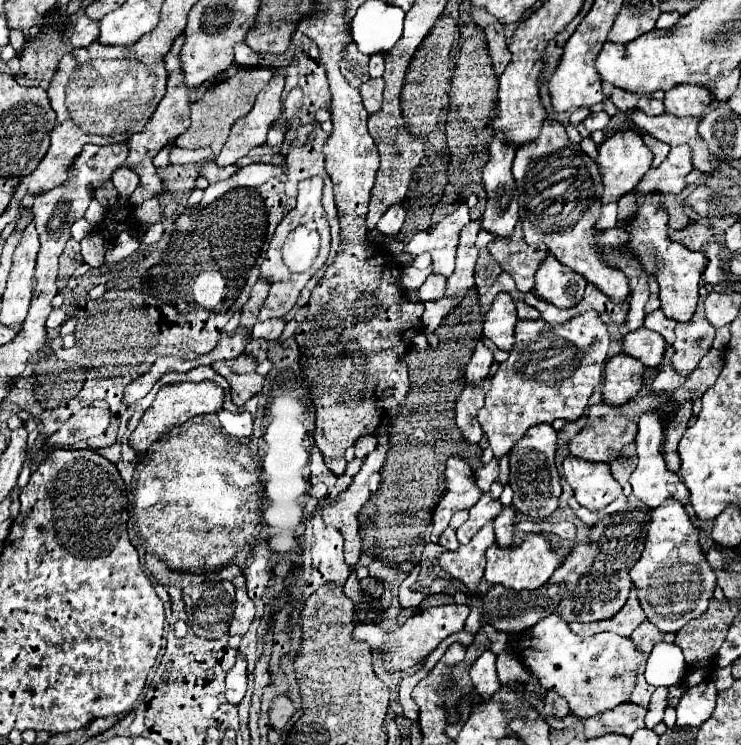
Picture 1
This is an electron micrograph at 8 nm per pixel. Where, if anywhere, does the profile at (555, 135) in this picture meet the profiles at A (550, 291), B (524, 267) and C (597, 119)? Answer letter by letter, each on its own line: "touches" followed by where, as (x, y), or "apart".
A: touches (569, 267)
B: touches (531, 244)
C: apart

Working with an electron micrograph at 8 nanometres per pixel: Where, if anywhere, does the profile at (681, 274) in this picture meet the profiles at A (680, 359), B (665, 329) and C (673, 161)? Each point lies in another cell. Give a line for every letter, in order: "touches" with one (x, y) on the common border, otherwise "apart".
A: touches (684, 322)
B: touches (667, 316)
C: touches (650, 193)

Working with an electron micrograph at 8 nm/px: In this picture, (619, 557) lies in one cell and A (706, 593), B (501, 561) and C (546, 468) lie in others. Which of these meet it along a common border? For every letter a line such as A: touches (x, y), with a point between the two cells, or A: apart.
A: touches (643, 549)
B: touches (525, 589)
C: apart

